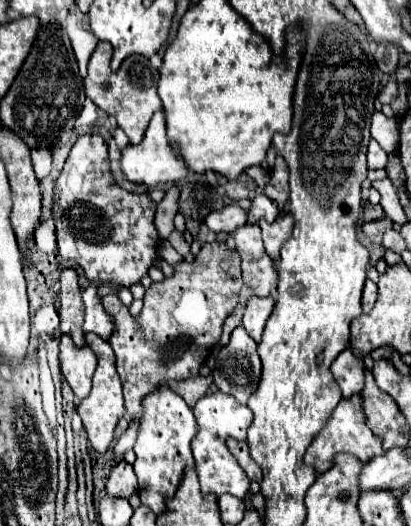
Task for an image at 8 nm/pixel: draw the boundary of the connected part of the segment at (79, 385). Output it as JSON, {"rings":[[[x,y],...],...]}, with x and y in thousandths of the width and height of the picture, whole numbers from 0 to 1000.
{"rings":[[[148,637],[148,656],[144,656],[144,686],[148,686],[148,709],[153,721],[168,728],[187,759],[202,759],[221,743],[221,717],[236,694],[231,671],[207,656],[207,660],[182,660],[168,637]]]}

